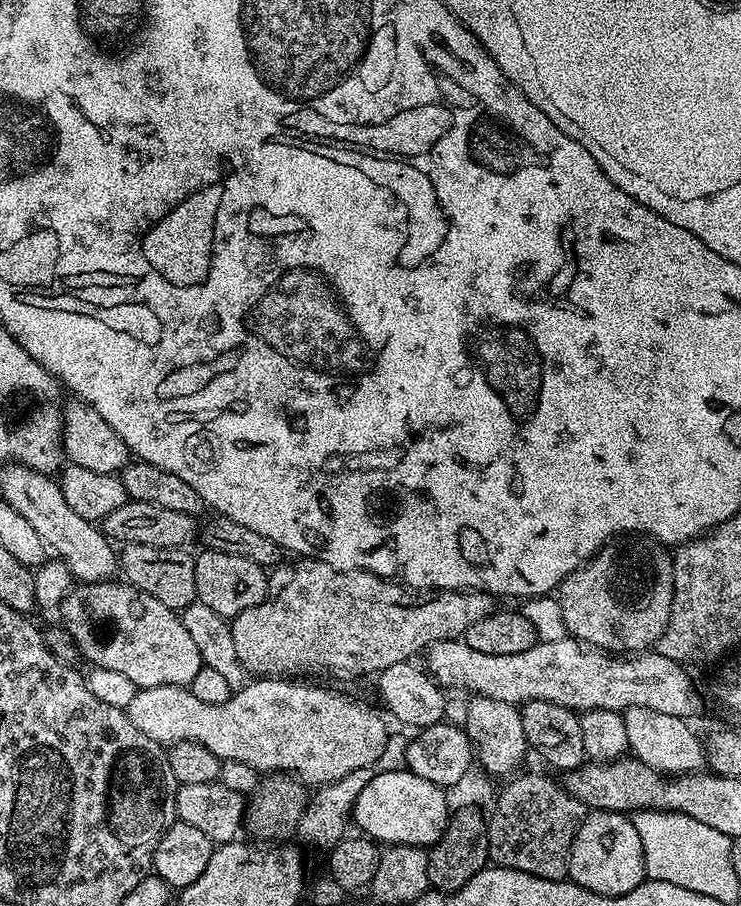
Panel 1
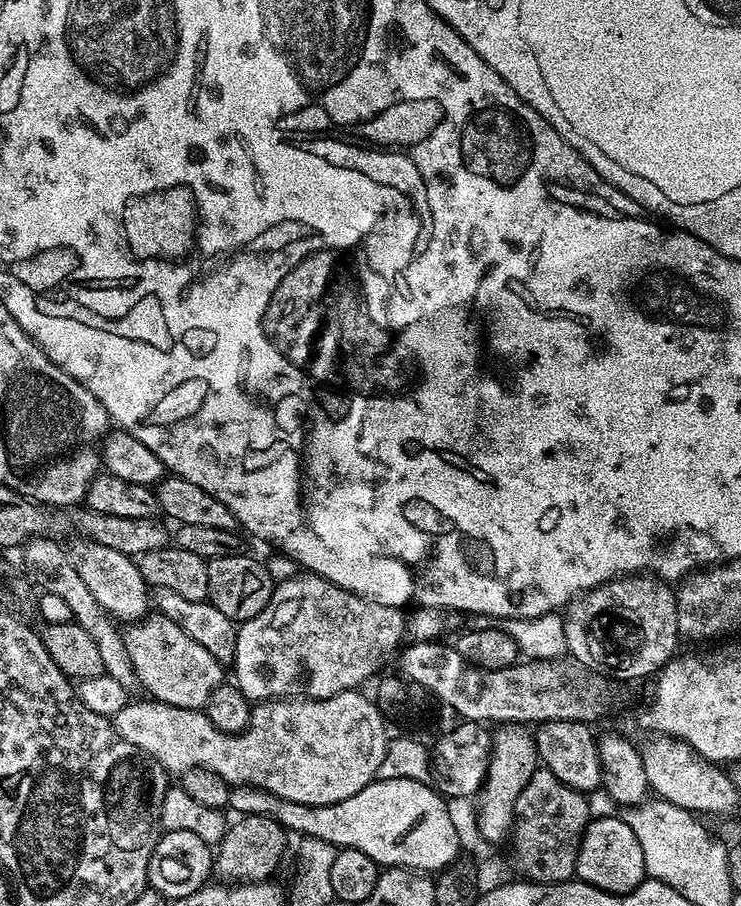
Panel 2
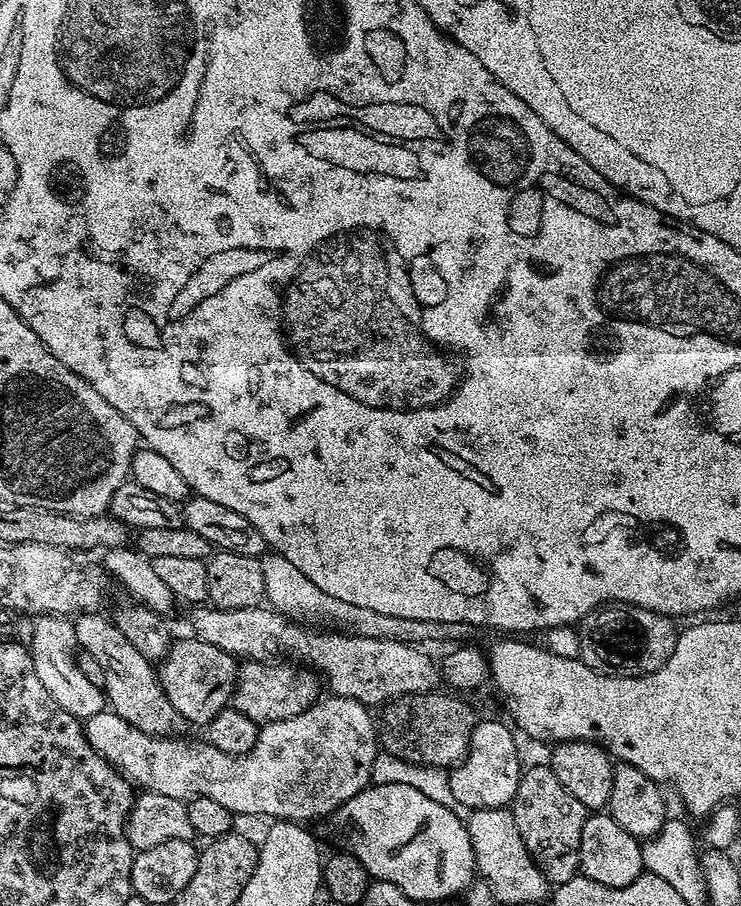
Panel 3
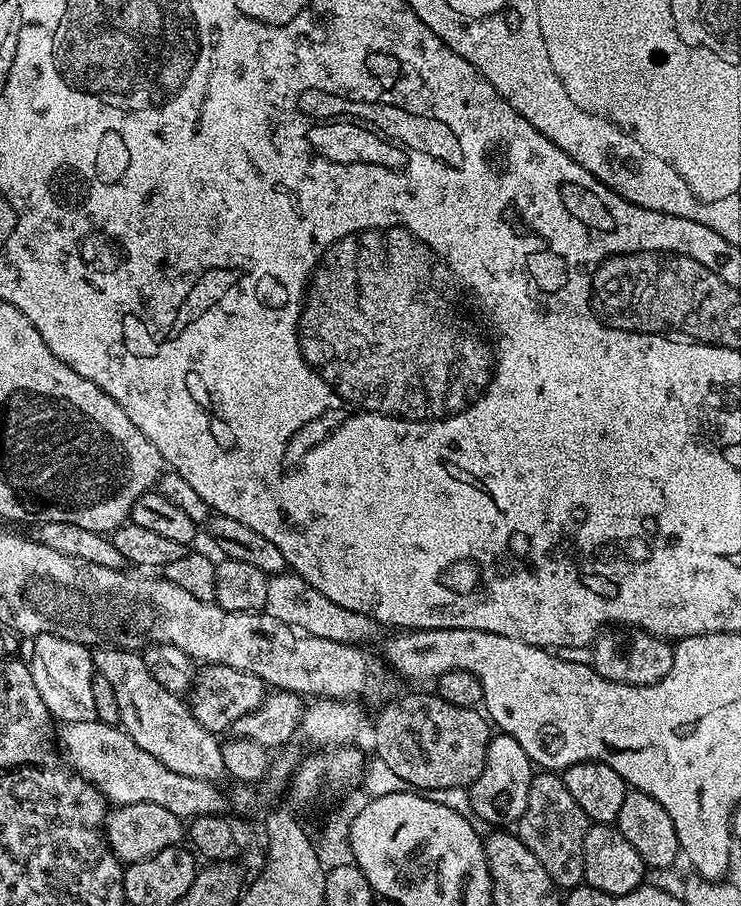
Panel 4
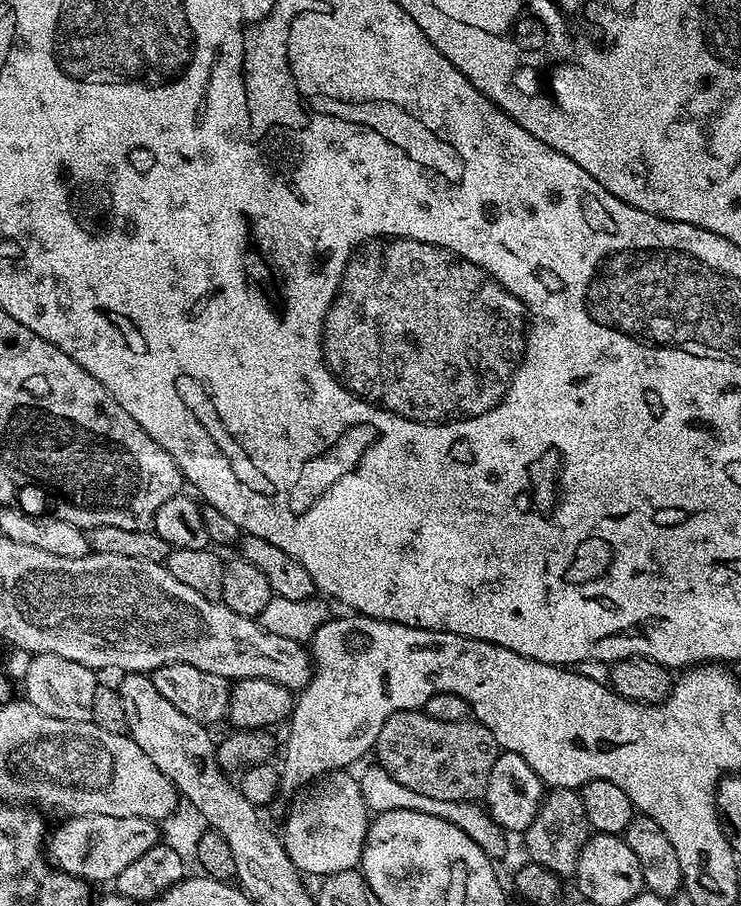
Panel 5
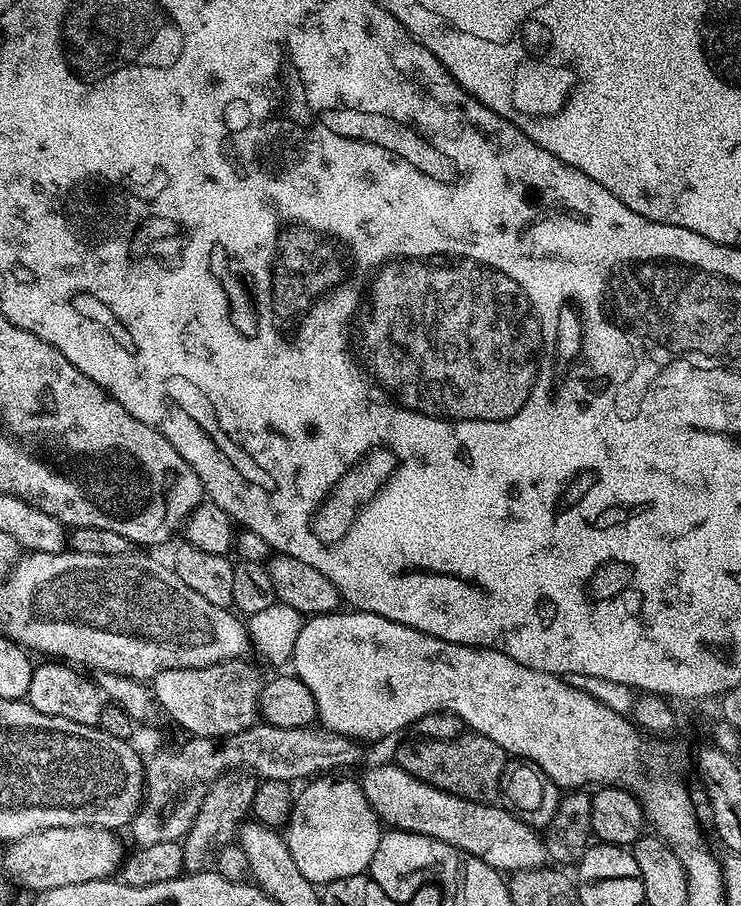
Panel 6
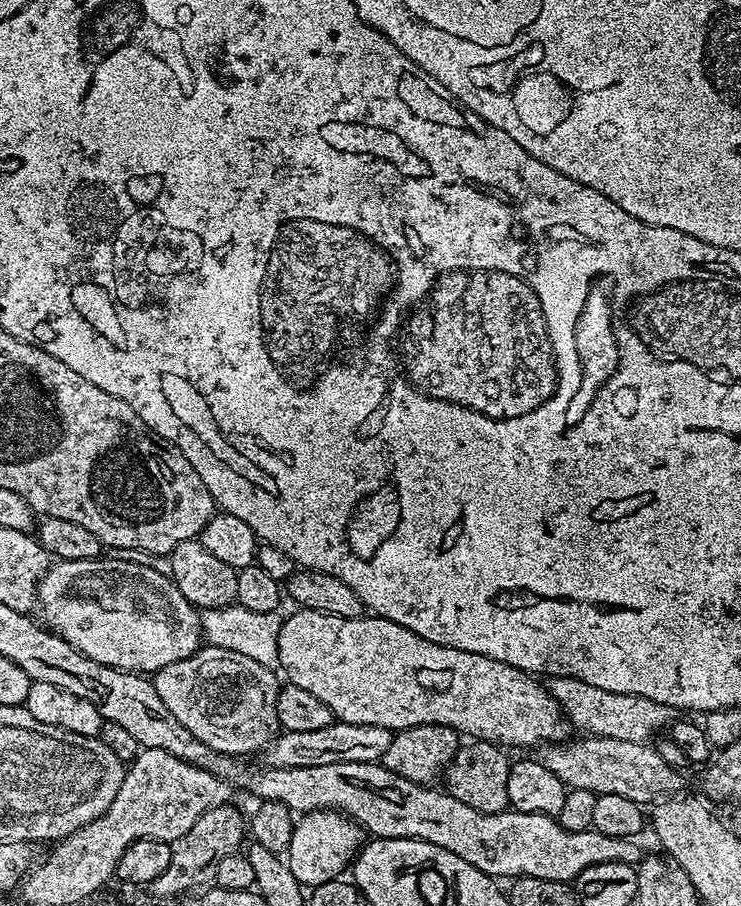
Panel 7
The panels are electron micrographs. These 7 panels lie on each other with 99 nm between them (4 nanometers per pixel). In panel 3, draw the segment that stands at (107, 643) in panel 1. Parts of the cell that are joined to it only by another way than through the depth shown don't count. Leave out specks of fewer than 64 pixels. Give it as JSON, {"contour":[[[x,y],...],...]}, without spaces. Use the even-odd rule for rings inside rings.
{"contour":[[[199,638],[177,639],[168,649],[158,668],[160,685],[164,687],[170,706],[180,715],[181,721],[207,726],[224,708],[233,703],[236,695],[237,657],[226,650]]]}

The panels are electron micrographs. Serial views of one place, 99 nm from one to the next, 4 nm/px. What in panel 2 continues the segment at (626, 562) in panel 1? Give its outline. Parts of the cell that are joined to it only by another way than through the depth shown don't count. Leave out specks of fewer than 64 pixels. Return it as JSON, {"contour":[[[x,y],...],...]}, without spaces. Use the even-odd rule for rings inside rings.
{"contour":[[[651,574],[621,576],[608,584],[600,585],[599,588],[590,589],[583,596],[577,596],[563,613],[568,656],[593,673],[604,673],[604,616],[606,612],[622,612],[626,616],[642,620],[642,626],[646,630],[652,630],[654,626],[666,622],[670,626],[668,630],[672,632],[672,641],[677,645],[681,643],[682,637],[678,630],[678,606],[673,585]]]}

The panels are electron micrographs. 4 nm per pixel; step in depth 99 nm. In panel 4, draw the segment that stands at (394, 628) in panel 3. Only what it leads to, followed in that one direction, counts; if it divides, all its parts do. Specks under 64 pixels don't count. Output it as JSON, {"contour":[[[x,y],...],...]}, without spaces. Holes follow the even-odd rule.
{"contour":[[[281,574],[269,579],[266,612],[267,615],[278,618],[278,622],[302,632],[309,632],[311,636],[330,638],[330,642],[366,646],[370,640],[378,639],[382,632],[382,625],[374,618],[358,614],[354,610],[346,610],[346,606],[338,606],[338,602],[330,602],[326,594],[314,590],[310,582],[295,574]]]}

